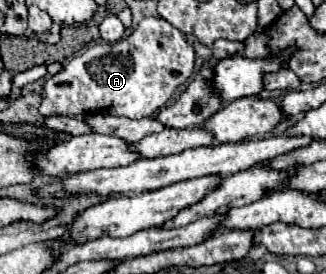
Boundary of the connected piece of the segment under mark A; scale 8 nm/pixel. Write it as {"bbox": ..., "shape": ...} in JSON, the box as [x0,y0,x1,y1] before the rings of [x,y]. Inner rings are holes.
{"bbox":[40,17,196,119],"shape":[[[144,17],[130,37],[116,43],[94,43],[82,55],[74,57],[64,71],[44,83],[40,115],[90,115],[110,113],[130,119],[154,115],[172,93],[194,71],[196,53],[182,31],[158,17]]]}

